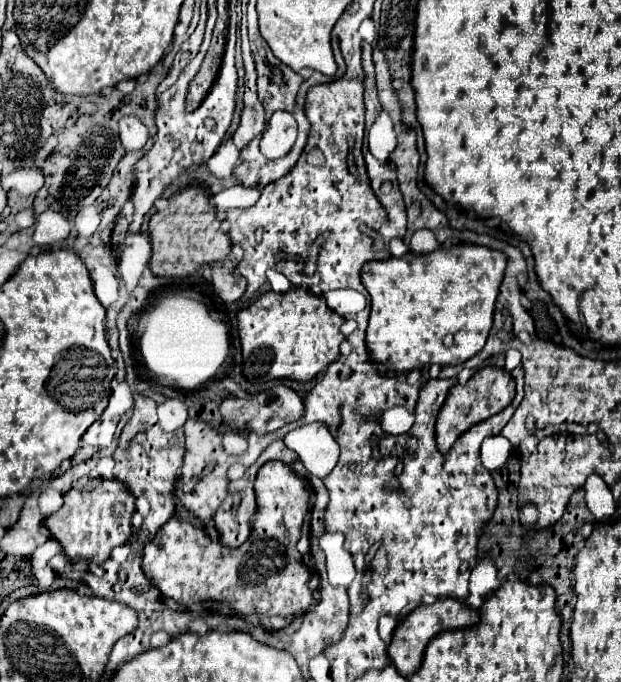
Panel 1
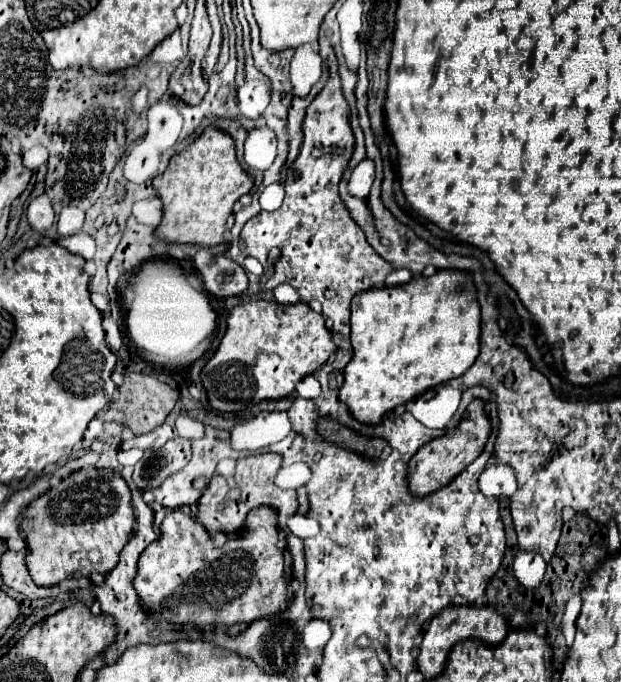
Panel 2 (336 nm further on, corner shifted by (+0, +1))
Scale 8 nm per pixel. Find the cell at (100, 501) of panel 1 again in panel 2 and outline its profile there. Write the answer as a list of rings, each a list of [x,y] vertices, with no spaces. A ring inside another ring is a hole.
[[[93,469],[93,471],[75,471],[67,479],[45,491],[37,497],[25,511],[25,519],[21,521],[21,529],[27,533],[27,569],[37,585],[55,585],[69,577],[89,577],[91,573],[107,573],[123,551],[125,543],[133,533],[133,507],[131,507],[131,491],[125,479],[109,469]]]

